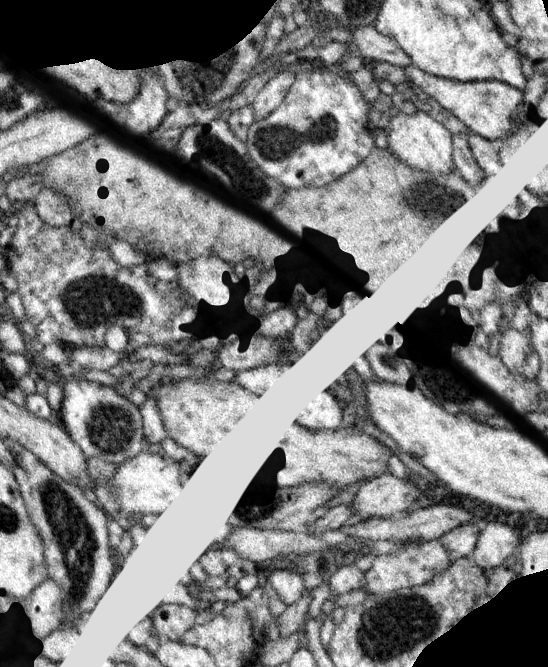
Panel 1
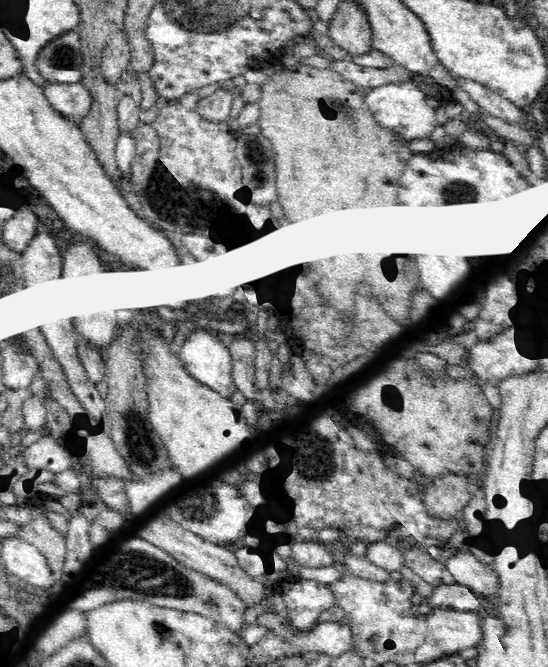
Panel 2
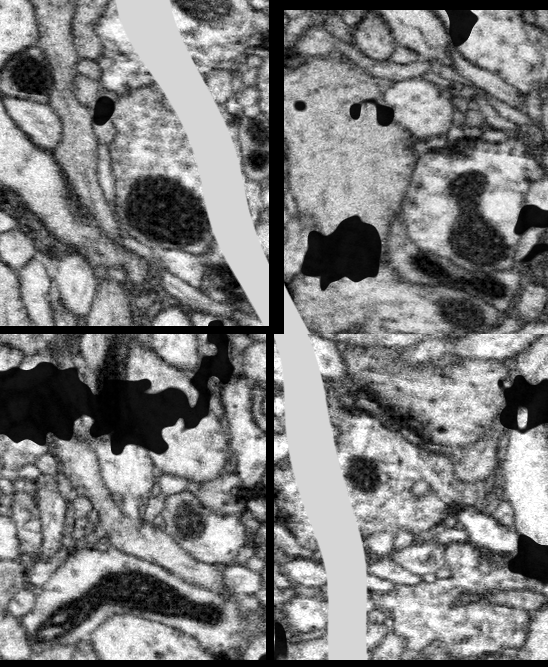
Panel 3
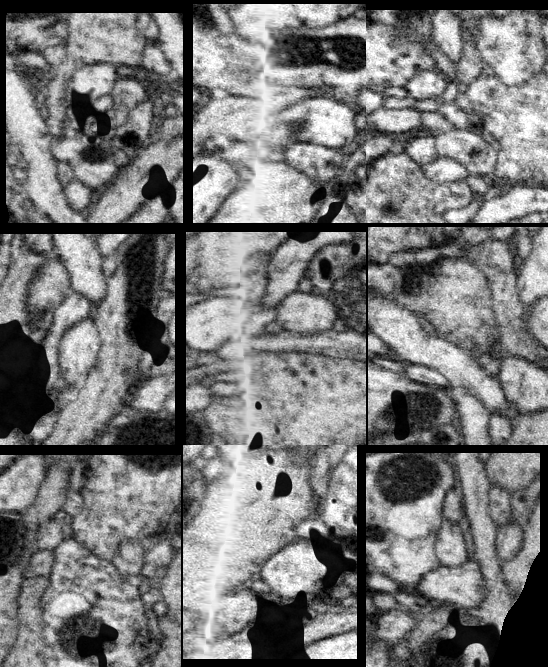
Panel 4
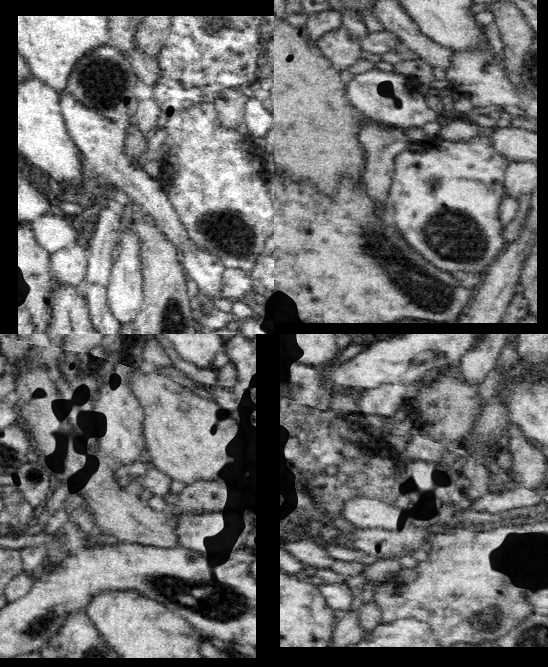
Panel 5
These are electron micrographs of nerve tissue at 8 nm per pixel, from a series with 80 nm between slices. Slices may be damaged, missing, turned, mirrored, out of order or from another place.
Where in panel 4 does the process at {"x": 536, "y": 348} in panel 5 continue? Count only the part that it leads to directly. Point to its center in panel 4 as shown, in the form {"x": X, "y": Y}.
{"x": 528, "y": 388}

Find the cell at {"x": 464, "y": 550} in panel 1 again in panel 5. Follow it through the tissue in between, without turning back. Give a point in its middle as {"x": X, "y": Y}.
{"x": 68, "y": 266}

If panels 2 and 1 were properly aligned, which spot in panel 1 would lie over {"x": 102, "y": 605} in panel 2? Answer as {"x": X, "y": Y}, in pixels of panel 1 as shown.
{"x": 48, "y": 564}

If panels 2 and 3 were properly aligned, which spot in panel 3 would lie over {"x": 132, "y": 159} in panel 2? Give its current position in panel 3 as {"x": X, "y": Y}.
{"x": 112, "y": 181}

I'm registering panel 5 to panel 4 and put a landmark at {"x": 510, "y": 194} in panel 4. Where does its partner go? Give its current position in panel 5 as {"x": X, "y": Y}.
{"x": 446, "y": 517}

